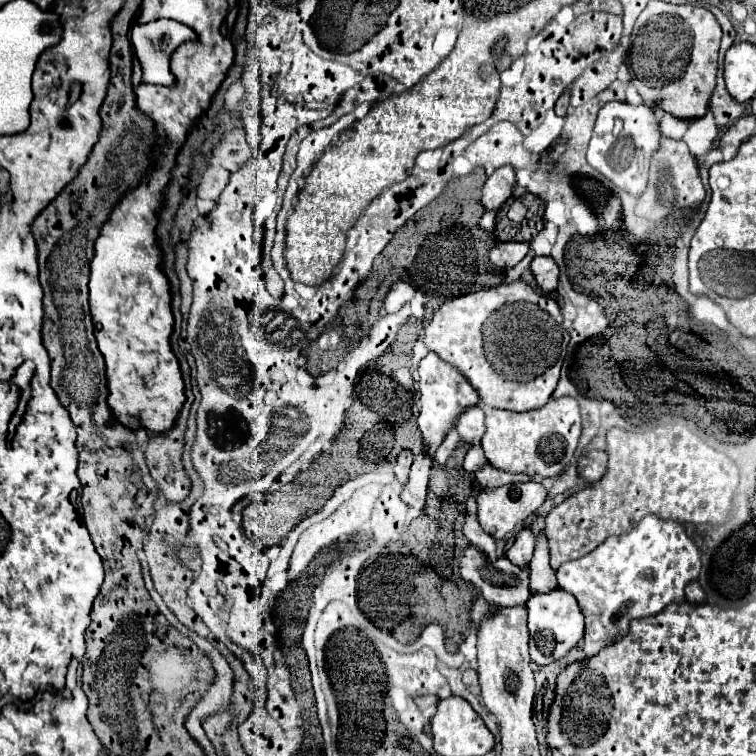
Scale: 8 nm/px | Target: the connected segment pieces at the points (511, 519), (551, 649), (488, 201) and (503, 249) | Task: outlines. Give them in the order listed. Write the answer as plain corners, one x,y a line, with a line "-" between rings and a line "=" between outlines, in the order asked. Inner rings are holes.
530,480
530,482
520,482
520,484
506,484
506,486
500,486
500,488
494,488
494,490
482,490
478,494
478,520
480,520
480,526
486,534
490,534
492,538
500,540
500,538
506,538
518,524
524,524
526,518
530,514
534,514
542,502
546,500
546,490
542,484
=
550,590
546,594
532,594
526,602
528,610
528,630
530,630
530,656
538,666
550,664
562,658
570,648
574,648
584,636
584,616
578,600
566,590
=
502,166
494,170
482,188
480,202
484,210
498,210
508,198
514,196
514,186
516,186
516,176
512,166
=
498,242
490,250
490,264
498,270
514,268
530,252
528,242

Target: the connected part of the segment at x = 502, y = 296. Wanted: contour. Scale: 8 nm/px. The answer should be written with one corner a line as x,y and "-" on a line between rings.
522,280
480,290
478,306
474,294
448,300
424,328
426,346
470,380
482,404
514,412
542,408
550,400
560,376
562,340
562,314
556,300
538,294

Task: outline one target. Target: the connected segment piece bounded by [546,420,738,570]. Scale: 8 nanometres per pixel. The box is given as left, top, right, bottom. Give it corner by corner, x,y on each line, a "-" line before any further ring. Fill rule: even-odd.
666,422
650,432
612,428
608,440
608,472
586,490
566,498
546,516
550,564
554,570
600,546
608,536
622,534
646,514
692,524
720,526
730,518
732,496
738,486
736,464
698,438
686,422
-
634,470
638,476
634,476

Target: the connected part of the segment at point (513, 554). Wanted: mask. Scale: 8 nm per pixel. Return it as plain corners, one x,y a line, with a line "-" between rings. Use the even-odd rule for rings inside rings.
522,528
520,532
516,532
516,542
508,550
508,560
518,568
526,568
528,562
532,560
532,552
534,552
534,534
530,528

